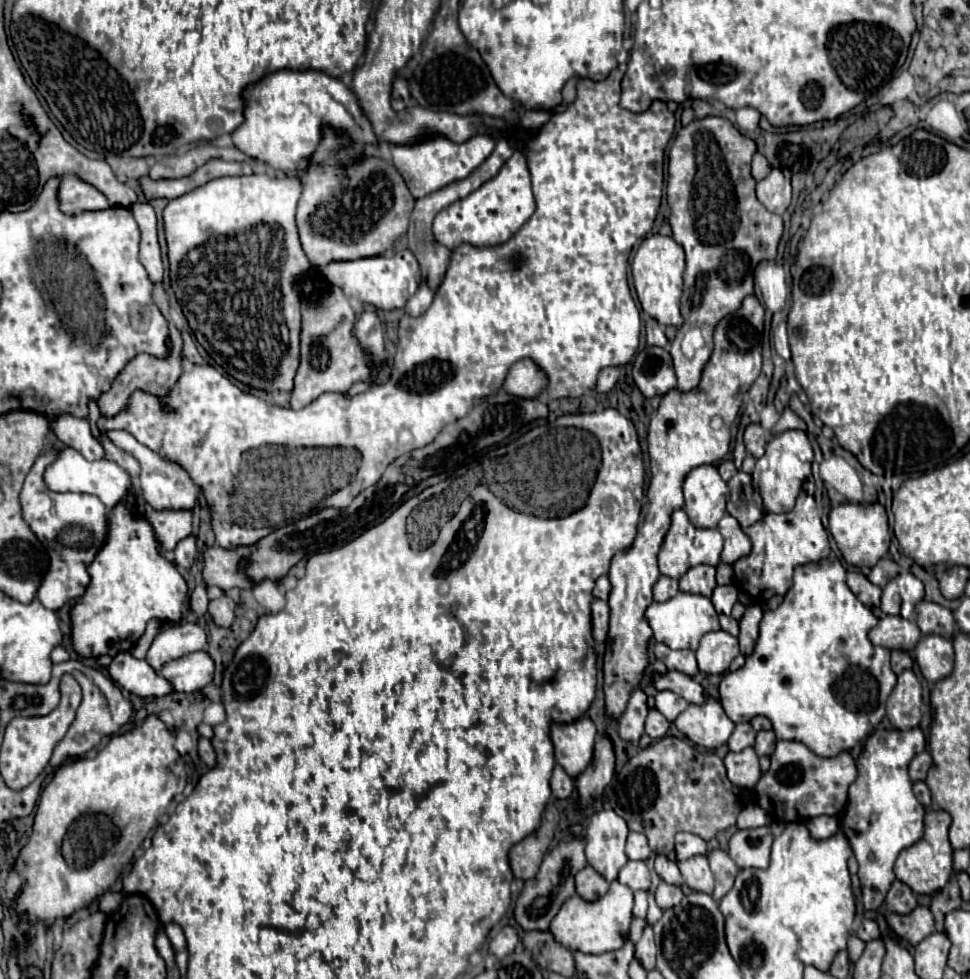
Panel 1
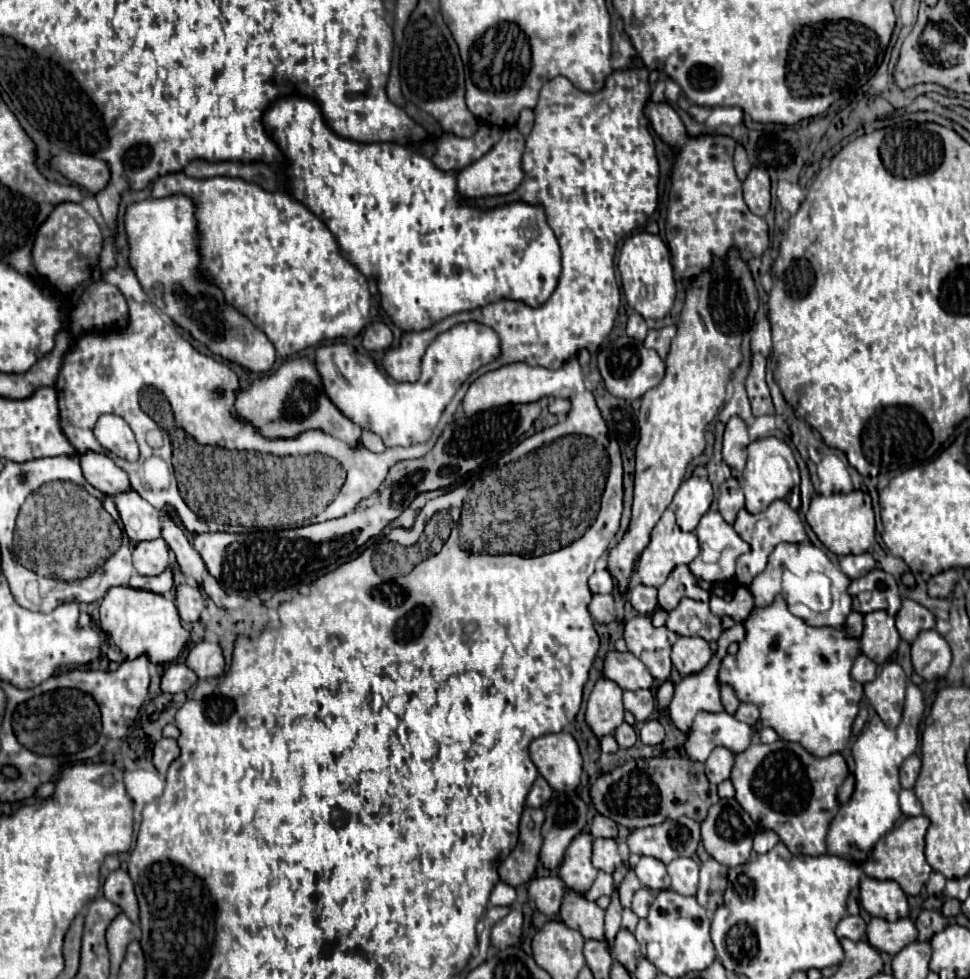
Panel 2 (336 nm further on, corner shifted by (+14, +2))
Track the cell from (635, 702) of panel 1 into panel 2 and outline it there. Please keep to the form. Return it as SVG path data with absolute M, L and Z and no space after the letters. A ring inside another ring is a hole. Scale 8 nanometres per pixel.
M600 678L596 682L588 698L586 722L598 738L612 734L624 722L622 690L616 686L616 682L608 678Z

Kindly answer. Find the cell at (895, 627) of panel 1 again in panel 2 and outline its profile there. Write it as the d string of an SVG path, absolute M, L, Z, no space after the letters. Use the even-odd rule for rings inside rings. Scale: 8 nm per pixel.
M882 610L864 616L862 632L862 654L866 654L876 664L884 664L898 648L900 636L894 626L894 618Z

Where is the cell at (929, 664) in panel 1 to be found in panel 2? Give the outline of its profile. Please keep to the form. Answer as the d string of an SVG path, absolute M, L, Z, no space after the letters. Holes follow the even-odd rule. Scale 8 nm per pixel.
M924 630L912 642L912 666L924 680L938 680L950 668L950 646L936 630Z

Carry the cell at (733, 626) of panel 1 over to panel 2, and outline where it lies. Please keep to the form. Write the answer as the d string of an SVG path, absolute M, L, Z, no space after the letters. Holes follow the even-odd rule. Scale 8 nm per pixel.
M684 598L684 602L670 612L666 628L680 636L700 636L706 642L716 642L722 634L722 622L710 612L708 602L690 598Z

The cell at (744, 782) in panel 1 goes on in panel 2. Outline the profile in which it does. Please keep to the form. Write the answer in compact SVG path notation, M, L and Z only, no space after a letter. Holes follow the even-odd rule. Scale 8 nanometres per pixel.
M718 746L716 750L712 750L712 754L708 756L708 760L704 762L706 766L706 776L712 784L720 784L724 780L730 778L732 766L734 766L734 758L736 754L724 746Z

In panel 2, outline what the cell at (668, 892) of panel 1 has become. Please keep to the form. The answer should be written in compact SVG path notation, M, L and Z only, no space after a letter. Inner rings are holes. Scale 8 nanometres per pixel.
M640 888L634 894L634 898L632 898L632 910L634 910L634 914L640 916L640 918L644 918L648 914L648 908L650 908L652 902L654 902L654 894L648 888Z

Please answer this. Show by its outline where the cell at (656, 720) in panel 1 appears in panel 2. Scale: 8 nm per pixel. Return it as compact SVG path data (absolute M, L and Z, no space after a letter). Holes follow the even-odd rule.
M626 722L616 728L614 736L616 736L620 748L630 748L630 746L634 746L634 742L636 742L636 738L638 738L636 732L634 732L634 728L632 728L630 724L626 724Z

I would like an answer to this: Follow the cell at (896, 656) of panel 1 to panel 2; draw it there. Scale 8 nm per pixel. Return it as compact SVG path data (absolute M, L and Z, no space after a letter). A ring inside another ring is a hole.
M860 654L852 666L852 678L856 682L864 684L864 682L870 682L872 678L876 678L876 670L878 670L876 662L872 662L868 656Z

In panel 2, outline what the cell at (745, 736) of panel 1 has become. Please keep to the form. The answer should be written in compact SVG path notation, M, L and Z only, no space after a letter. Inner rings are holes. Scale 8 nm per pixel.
M728 712L720 714L698 714L692 730L688 732L686 752L688 758L706 762L710 752L716 746L726 746L732 752L740 754L750 746L756 730L740 720L736 720Z

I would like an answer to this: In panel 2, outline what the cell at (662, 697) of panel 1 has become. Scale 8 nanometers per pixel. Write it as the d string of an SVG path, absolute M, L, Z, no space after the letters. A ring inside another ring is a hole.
M650 690L624 692L624 708L632 712L638 722L650 720L656 710L656 696Z

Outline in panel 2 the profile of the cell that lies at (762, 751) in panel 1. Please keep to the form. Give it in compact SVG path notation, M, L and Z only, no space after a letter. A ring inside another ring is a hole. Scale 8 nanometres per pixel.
M740 704L740 708L736 710L736 714L734 714L740 722L744 722L744 724L750 724L750 726L756 726L758 724L758 720L760 720L760 712L758 712L758 708L754 706L754 704Z

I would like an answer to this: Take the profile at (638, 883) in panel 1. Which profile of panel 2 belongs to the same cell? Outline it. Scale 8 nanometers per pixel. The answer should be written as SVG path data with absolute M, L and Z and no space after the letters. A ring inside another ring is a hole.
M598 838L598 840L594 840L592 864L598 870L602 870L602 872L614 874L616 868L620 868L620 864L622 864L616 840L612 840L612 838Z

